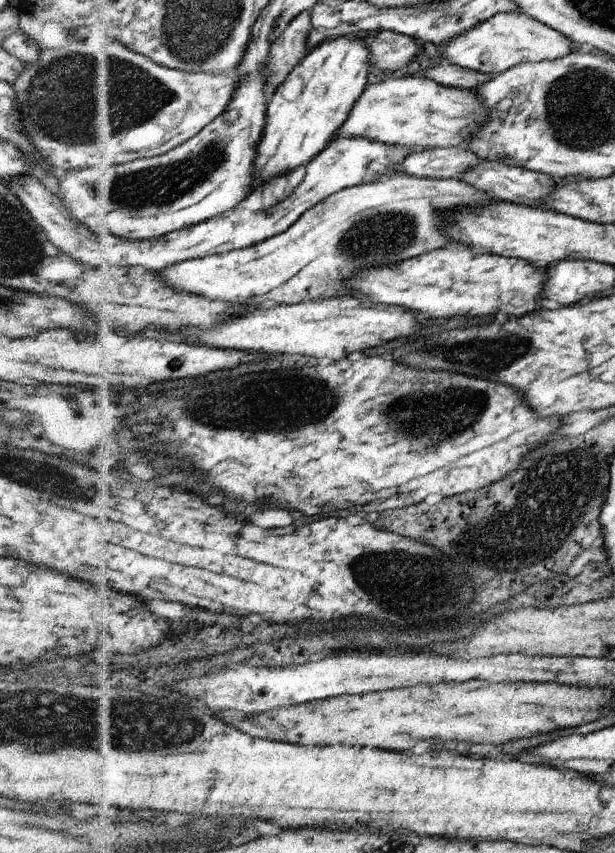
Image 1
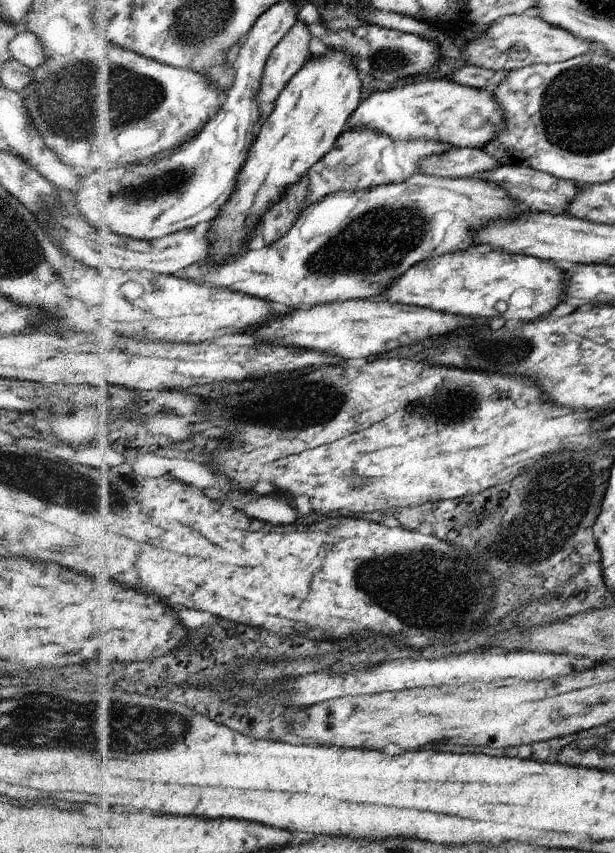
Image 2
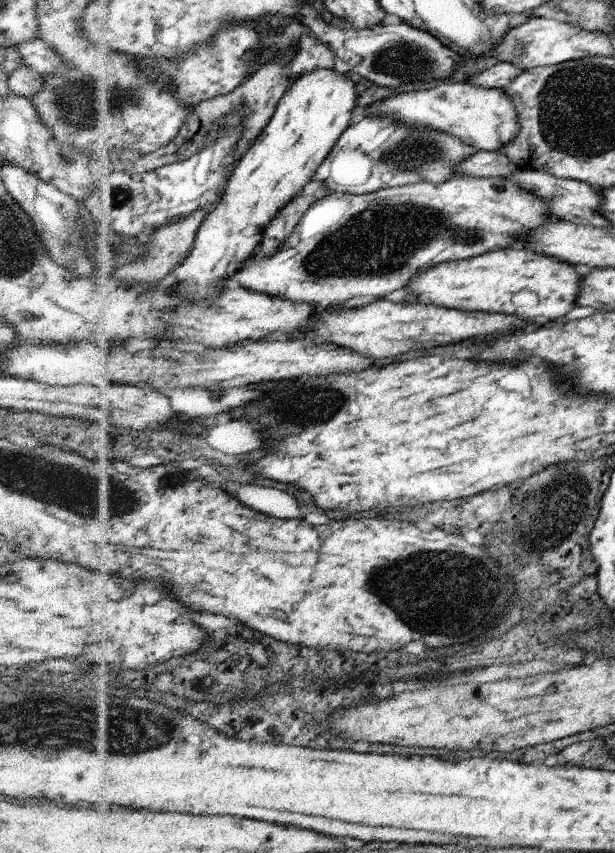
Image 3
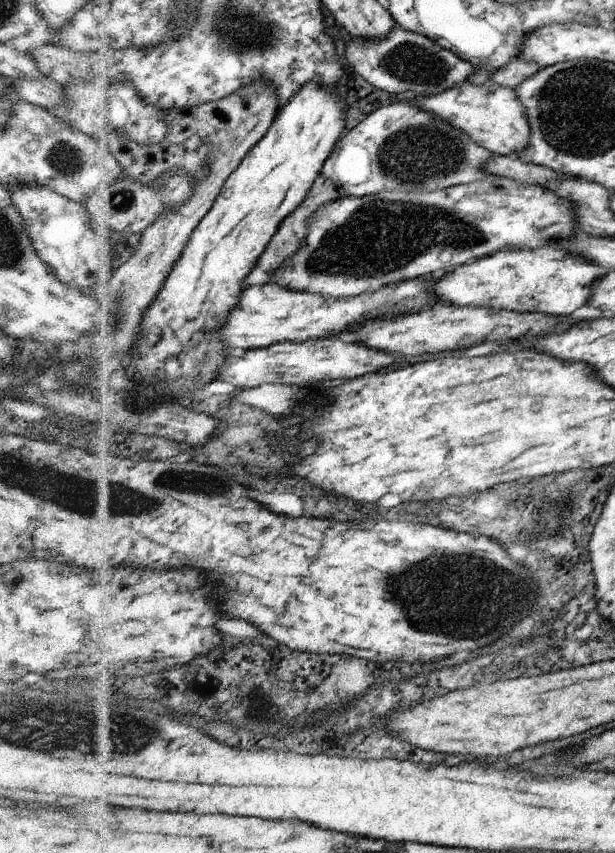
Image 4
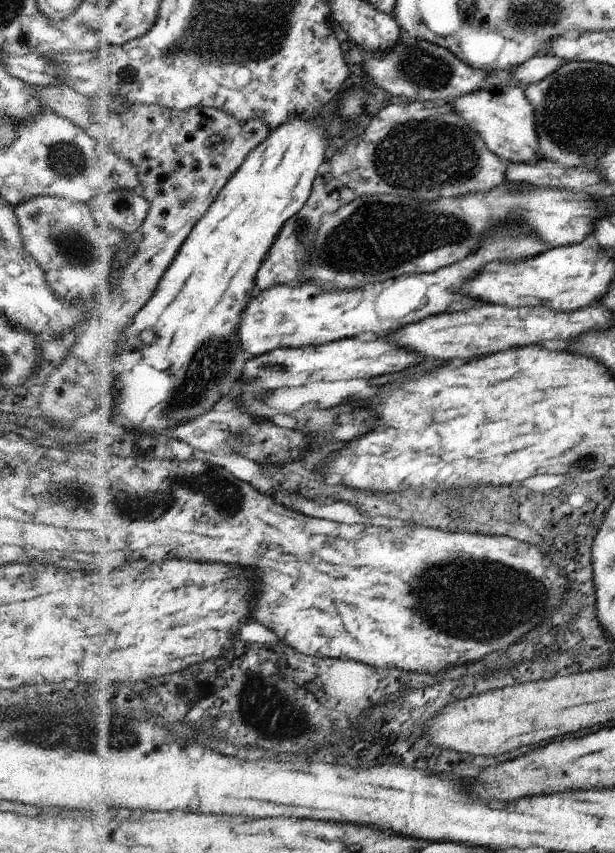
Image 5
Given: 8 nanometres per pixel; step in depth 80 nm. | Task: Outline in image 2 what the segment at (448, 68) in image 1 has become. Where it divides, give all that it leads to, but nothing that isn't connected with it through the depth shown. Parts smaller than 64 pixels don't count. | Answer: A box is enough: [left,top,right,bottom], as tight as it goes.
[444,65,507,92]

